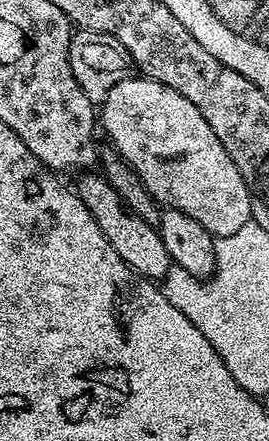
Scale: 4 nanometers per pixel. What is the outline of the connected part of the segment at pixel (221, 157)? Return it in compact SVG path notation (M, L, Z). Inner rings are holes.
M149 78L121 80L100 102L100 128L106 131L110 139L107 141L122 155L124 162L136 170L140 182L159 205L180 210L188 214L188 218L196 218L196 222L215 238L236 234L240 226L251 223L246 179L240 170L236 170L236 162L232 162L228 150L220 146L220 138L212 134L212 126L204 122L204 114L200 114L184 94L176 94L176 90Z

